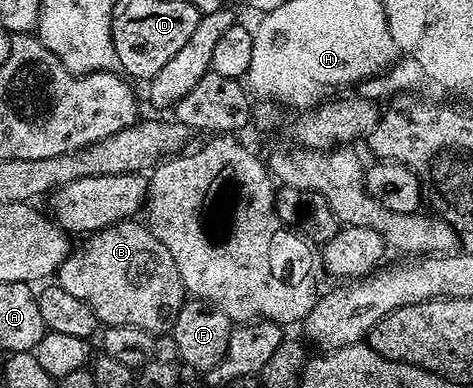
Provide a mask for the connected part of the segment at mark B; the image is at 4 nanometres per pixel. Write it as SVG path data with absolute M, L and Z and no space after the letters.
M134 218L123 219L119 223L111 224L103 227L99 231L90 232L82 241L83 244L76 246L67 259L60 265L57 272L57 285L61 289L65 289L65 293L73 293L73 297L85 301L89 305L89 309L93 309L96 320L100 324L112 327L113 325L137 325L137 329L145 329L152 333L163 333L174 324L177 313L181 310L185 302L185 288L181 281L181 273L177 269L177 265L173 261L173 257L169 253L169 249L165 249L165 245L161 245L161 241L157 241L157 237L153 237L150 227L142 222L135 223Z

